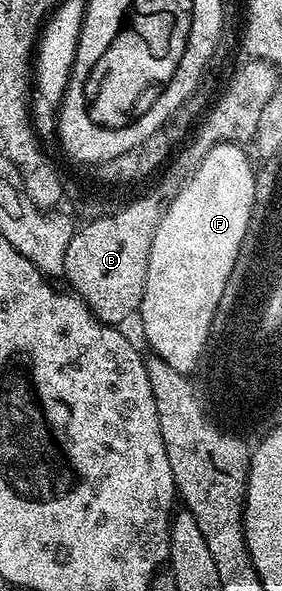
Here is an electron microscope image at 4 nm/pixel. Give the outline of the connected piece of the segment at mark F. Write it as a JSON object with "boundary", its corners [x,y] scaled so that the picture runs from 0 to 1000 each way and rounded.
{"boundary":[[[848,240],[780,242],[752,249],[745,259],[730,259],[688,294],[585,349],[546,394],[546,408],[532,415],[518,489],[504,496],[489,541],[511,552],[511,567],[539,585],[535,599],[589,611],[603,624],[681,631],[727,606],[723,585],[738,580],[738,565],[759,560],[755,547],[777,509],[816,475],[819,457],[830,455],[833,438],[890,377],[908,343],[908,291],[897,271],[879,271],[876,259],[851,249],[862,247]]]}

